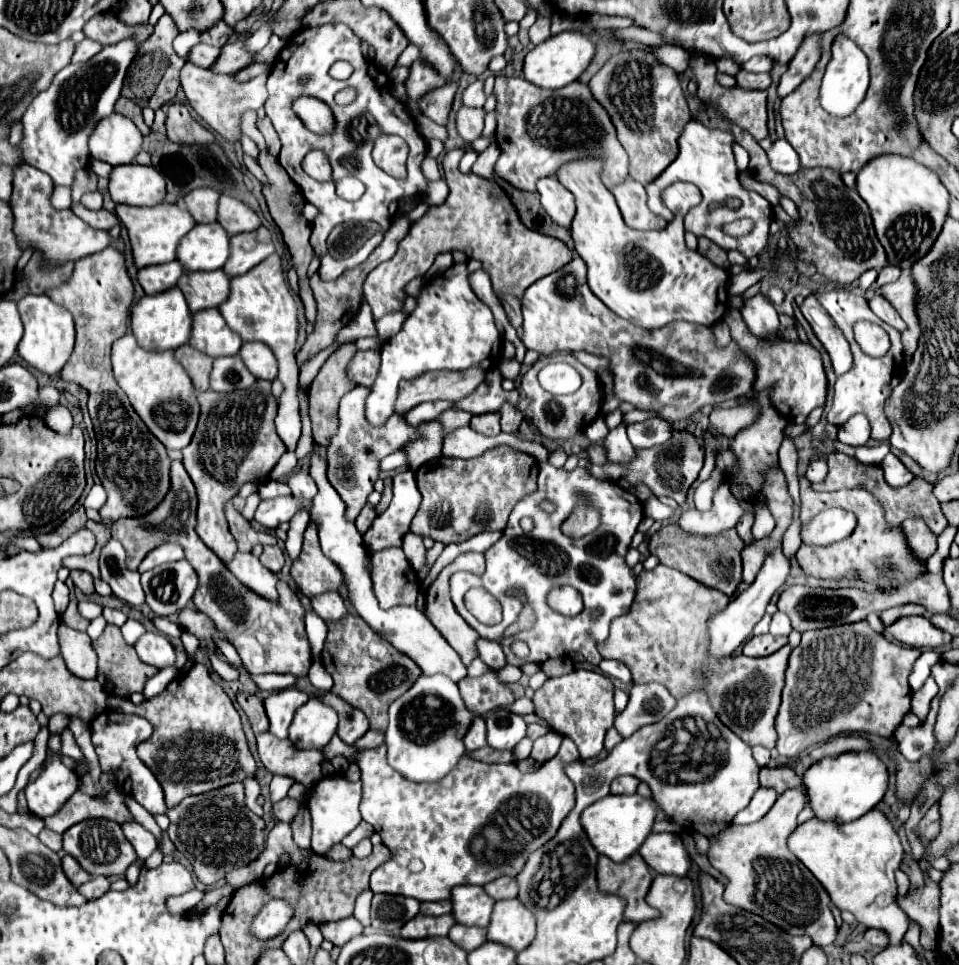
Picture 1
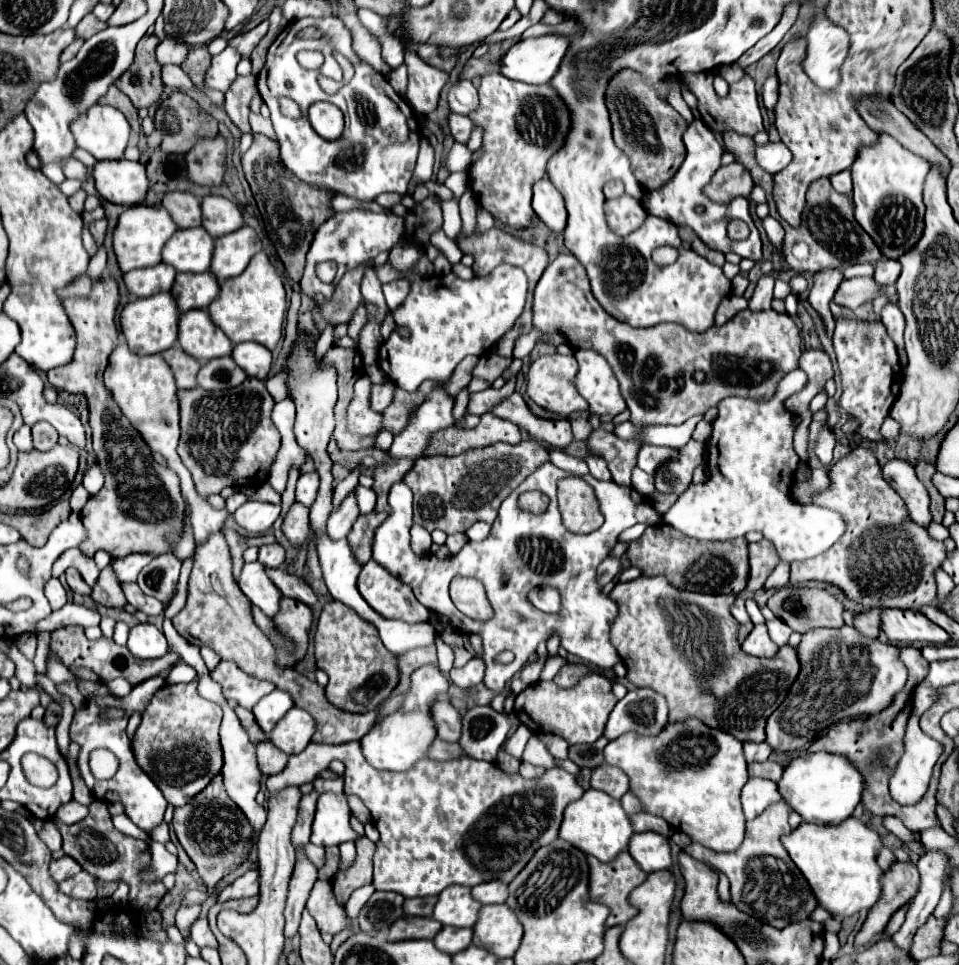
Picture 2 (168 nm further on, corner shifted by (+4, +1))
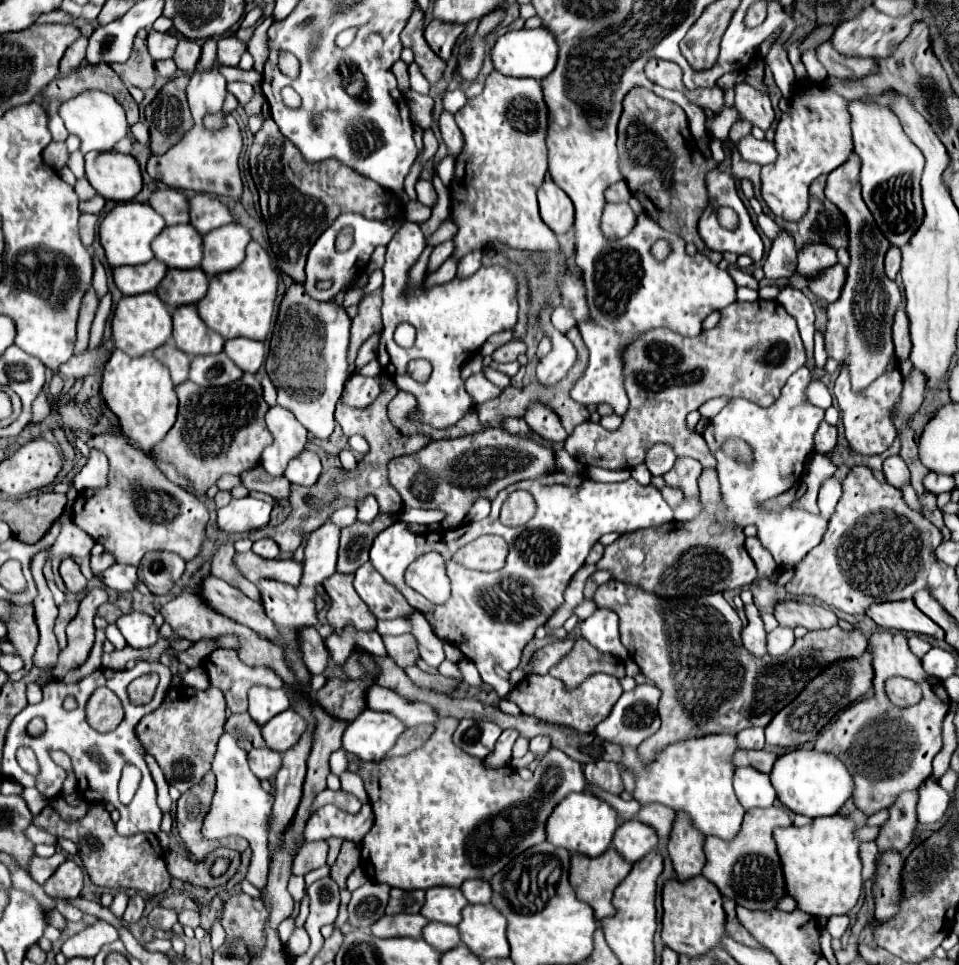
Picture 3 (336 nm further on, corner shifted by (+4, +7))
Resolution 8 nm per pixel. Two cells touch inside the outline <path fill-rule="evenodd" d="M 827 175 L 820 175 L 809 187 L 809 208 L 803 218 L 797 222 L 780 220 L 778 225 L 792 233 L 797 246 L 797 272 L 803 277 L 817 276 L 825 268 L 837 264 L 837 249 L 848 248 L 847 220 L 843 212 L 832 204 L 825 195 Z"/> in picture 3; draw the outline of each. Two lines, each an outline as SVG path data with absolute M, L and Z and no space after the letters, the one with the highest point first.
M820 175L809 187L809 208L797 222L780 220L778 225L792 233L797 249L804 244L826 243L829 247L848 248L847 220L843 212L825 195L827 175Z
M809 243L797 249L797 272L803 277L817 276L837 263L837 248L829 247L829 244Z

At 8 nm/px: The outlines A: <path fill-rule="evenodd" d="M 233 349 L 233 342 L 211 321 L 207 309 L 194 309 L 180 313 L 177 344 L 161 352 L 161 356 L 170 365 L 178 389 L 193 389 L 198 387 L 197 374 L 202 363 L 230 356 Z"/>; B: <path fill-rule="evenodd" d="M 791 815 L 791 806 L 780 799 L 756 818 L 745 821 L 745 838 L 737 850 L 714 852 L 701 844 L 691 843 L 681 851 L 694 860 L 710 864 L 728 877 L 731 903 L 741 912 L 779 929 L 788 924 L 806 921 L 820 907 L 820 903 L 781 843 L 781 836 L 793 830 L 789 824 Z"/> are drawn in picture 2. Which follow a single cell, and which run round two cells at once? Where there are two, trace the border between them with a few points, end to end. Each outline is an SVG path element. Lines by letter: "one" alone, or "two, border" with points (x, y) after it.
A: two, border (177, 344), (189, 354), (201, 363)
B: one

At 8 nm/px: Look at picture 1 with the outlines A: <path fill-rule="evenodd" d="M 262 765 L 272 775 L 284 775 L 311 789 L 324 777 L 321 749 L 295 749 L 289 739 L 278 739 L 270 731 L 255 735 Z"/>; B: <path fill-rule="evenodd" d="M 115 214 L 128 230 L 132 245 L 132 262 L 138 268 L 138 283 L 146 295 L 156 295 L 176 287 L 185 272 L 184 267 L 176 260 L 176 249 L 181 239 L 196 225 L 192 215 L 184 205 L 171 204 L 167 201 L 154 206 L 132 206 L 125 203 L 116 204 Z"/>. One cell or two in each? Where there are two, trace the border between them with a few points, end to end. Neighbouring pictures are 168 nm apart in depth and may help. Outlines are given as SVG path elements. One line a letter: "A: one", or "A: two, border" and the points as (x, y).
A: one
B: two, border (175, 260), (150, 264), (138, 270)

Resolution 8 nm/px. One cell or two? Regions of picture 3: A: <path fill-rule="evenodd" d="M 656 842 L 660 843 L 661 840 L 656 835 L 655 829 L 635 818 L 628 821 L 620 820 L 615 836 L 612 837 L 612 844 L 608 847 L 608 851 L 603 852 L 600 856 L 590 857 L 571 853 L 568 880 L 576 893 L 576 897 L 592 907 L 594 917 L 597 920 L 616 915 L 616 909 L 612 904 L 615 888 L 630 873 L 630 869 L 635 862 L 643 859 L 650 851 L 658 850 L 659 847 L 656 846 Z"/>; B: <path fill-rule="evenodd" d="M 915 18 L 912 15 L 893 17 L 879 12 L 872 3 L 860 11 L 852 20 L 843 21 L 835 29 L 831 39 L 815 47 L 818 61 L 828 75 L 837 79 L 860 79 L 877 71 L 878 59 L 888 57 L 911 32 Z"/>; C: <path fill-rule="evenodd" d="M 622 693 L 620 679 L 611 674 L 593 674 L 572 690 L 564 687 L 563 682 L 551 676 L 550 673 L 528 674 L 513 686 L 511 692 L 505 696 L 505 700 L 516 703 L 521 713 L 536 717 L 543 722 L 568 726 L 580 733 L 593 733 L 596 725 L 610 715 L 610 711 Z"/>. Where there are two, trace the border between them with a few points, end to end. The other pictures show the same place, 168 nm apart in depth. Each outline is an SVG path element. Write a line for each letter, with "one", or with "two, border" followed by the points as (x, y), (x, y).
A: two, border (610, 845), (621, 855), (632, 864)
B: two, border (831, 39), (833, 47), (839, 53), (846, 56), (872, 57), (877, 60)
C: one

